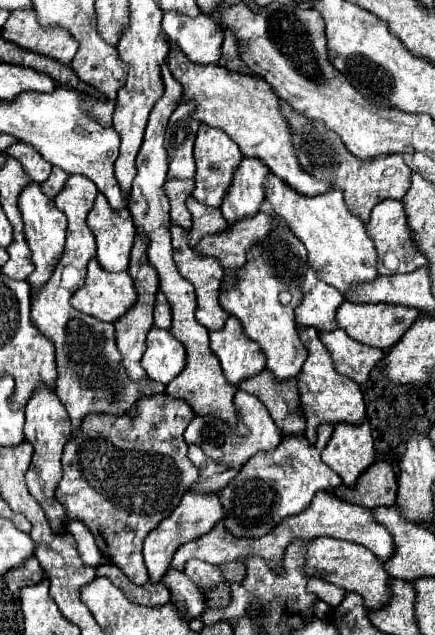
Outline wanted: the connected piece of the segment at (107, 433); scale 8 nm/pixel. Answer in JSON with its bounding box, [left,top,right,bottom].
[55,394,199,584]

